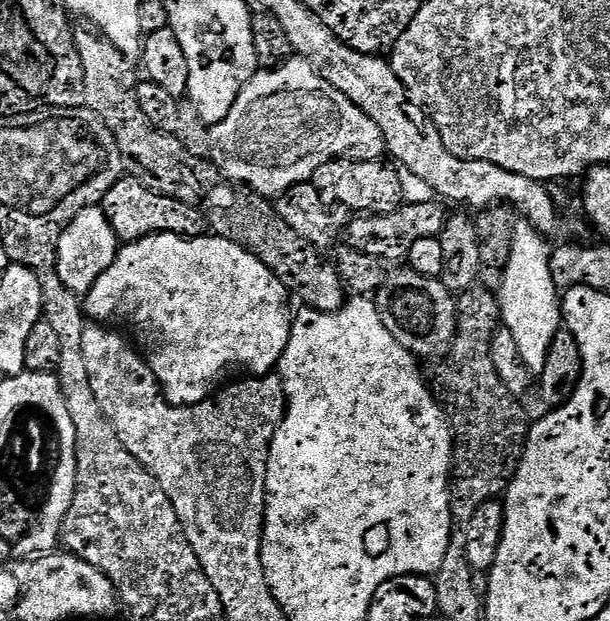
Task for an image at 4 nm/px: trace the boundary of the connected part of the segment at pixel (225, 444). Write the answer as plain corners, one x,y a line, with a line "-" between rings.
90,322
83,330
84,365
90,375
94,401
123,446
152,473
164,490
196,555
202,552
202,556
206,556
202,544
214,536
210,524
234,524
238,532
242,532
242,528
258,528
258,516
266,519
266,463
270,457
270,443
286,411
286,391
281,375
238,378
227,383
230,385
223,392
215,391
198,404
178,408
162,395
143,353
141,356
120,333
109,332
106,328
109,327

